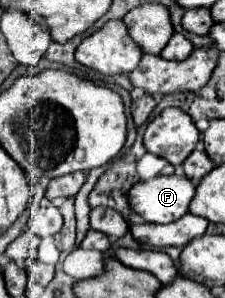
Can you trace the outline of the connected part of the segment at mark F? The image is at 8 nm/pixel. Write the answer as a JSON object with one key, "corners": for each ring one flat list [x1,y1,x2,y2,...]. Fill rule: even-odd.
{"corners":[[156,176,130,188,128,198,138,216,146,222,168,224,182,218,196,194,196,186,186,176]]}

